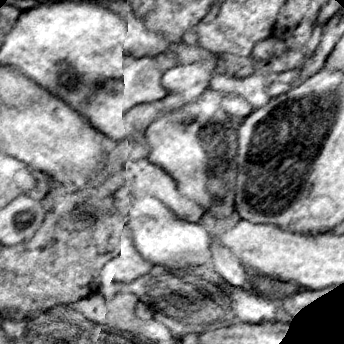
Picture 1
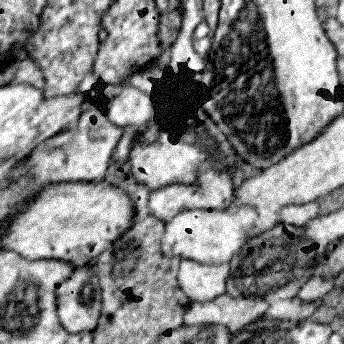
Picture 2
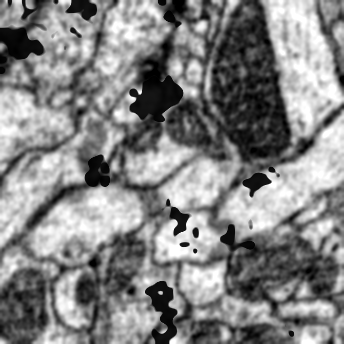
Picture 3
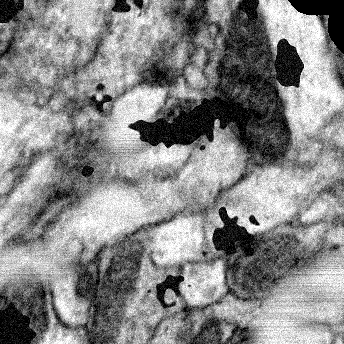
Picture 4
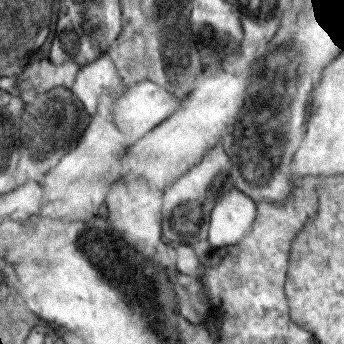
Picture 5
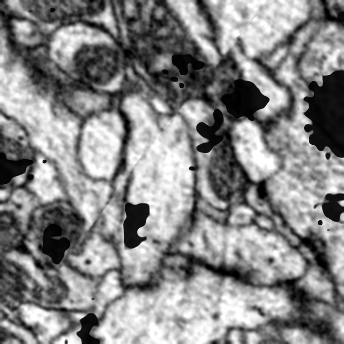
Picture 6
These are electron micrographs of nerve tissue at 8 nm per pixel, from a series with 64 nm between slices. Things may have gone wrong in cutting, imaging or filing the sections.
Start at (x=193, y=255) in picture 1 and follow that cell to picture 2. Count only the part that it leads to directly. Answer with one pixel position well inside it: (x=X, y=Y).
(x=207, y=236)

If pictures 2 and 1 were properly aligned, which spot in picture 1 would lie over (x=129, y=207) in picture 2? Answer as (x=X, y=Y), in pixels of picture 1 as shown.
(x=116, y=181)

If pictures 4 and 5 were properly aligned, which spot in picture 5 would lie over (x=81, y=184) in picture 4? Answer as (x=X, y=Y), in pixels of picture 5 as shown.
(x=250, y=123)

